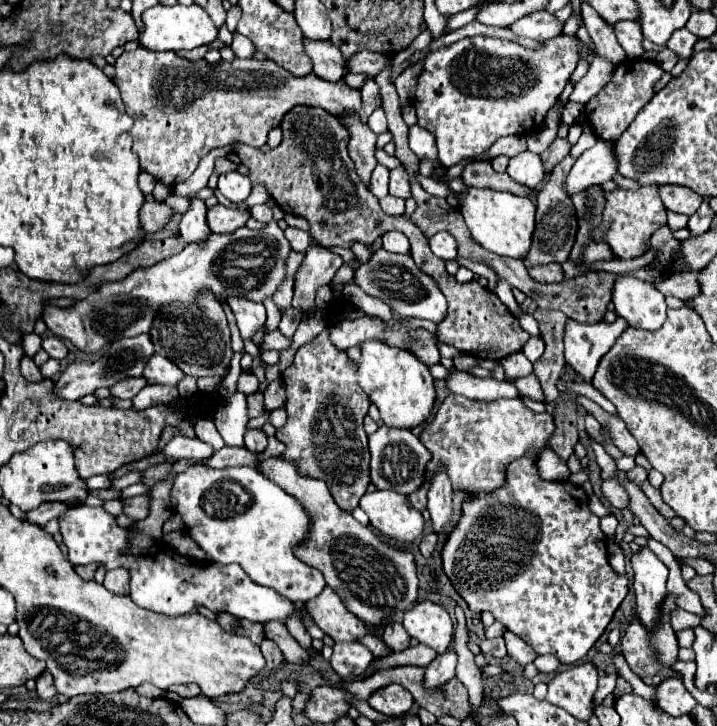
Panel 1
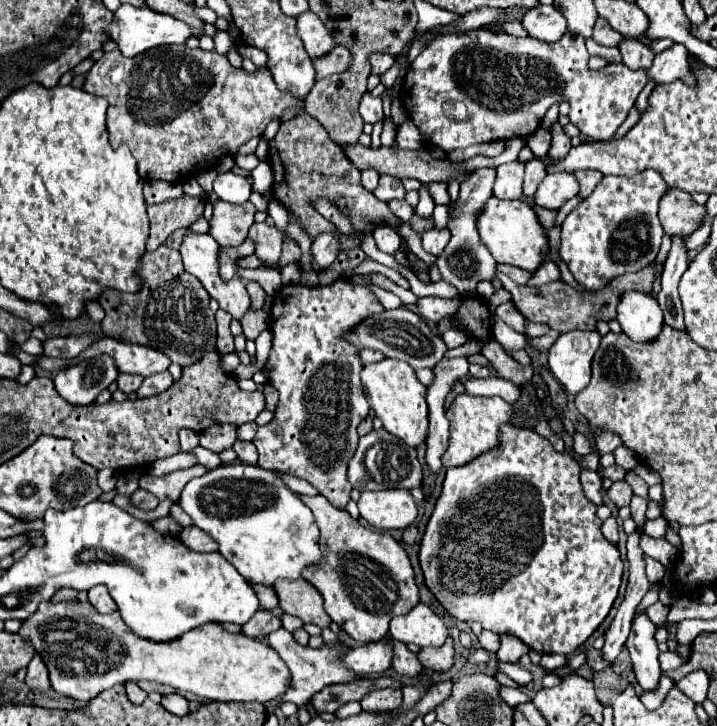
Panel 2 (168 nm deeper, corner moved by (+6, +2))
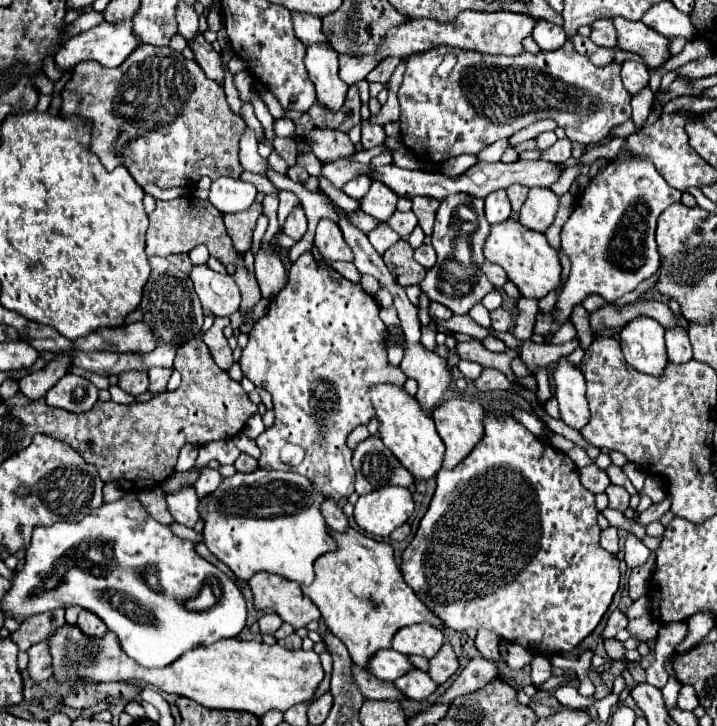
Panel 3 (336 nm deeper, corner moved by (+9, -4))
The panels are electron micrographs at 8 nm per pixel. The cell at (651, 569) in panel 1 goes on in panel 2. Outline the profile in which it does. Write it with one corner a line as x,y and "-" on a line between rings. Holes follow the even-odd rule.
639,613
633,619
631,633
627,639
627,649
633,661
633,671
637,683
643,687
643,691
655,691
659,685
661,669
659,669
659,649
657,641
653,639
657,627
647,619
645,613

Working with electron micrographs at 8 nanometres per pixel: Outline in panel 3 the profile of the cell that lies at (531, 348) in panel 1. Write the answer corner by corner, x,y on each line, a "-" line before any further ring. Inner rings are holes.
568,321
568,323
564,323
564,325
562,325
554,335
552,335
550,343
552,343
552,345
562,345
562,343
572,341
574,337
576,337
576,329
574,329
572,321

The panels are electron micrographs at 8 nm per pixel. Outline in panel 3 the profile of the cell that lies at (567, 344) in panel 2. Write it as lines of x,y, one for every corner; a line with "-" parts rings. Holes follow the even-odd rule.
558,359
552,373
556,383
556,401
560,405
562,421
574,429
582,429
588,423
588,401
586,401
586,379
584,373
568,361

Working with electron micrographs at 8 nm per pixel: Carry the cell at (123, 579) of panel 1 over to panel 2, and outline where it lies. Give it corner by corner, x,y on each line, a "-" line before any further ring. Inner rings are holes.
97,585
89,591
89,603
93,605
93,609
97,609
99,613
107,615
107,613
113,613
117,607
115,607
115,601
111,599
111,595
107,593
107,589
103,585

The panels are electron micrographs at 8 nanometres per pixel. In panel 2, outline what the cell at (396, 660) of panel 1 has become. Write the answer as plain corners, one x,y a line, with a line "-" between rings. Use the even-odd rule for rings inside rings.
449,637
445,641
445,645
441,645
439,649
435,647
427,647
421,649
419,653
419,661
423,667
437,671
437,673
445,673
455,665
455,647
453,647
453,639

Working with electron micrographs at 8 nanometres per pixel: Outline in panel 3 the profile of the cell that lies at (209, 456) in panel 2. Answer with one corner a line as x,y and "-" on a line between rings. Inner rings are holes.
204,467
200,471
200,477
196,481
196,491
198,491
198,497
204,497
208,495
212,489
216,489
220,485
220,479
222,475
216,471
216,469
210,469
210,467

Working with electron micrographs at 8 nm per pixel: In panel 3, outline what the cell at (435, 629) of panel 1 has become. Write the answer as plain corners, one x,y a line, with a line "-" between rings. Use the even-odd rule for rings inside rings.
416,623
400,629
392,639
392,649
404,655
422,655
434,657
444,643
442,631
430,623

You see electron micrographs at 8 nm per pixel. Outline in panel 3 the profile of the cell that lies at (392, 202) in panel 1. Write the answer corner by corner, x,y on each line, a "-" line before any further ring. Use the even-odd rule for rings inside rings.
394,211
394,215
388,219
388,225
402,237
408,239
408,235
412,233
412,229
418,225
418,219
412,211
402,213
402,211

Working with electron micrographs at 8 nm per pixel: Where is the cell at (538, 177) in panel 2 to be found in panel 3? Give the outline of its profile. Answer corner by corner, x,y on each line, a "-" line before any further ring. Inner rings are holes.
512,185
512,187
508,189
508,197
510,197
510,203
512,203
514,213
520,211
520,207
522,207
524,201
526,201
526,195
528,195
528,187
524,187
524,185

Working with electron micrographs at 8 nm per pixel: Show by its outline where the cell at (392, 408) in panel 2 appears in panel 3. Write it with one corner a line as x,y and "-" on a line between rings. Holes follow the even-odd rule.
380,383
378,387
372,385
368,389
368,395
372,399
376,417
380,421
378,433
384,445
398,457
398,461
416,477
416,479
430,479
436,475
442,467
442,455
444,455
444,443
434,427
434,421
420,411
420,405
412,395
404,391
404,387
392,385
392,383

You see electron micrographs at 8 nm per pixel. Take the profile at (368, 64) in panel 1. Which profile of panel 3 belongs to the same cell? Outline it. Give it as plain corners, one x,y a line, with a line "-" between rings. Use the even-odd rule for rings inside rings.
386,57
386,59
382,59
382,61
374,67
374,71
368,73
366,81
370,81
370,83
372,83
372,81
380,81
380,83
386,85
386,81
388,81
390,75
394,73
398,61
400,61
400,59
396,59
396,57

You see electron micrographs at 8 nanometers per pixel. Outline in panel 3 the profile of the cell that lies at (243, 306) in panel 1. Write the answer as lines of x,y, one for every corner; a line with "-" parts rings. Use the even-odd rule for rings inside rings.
202,263
202,265
192,265
190,279
194,283
194,289
204,309
220,317
226,317
238,311
240,291
230,275
220,275
212,271
206,263

